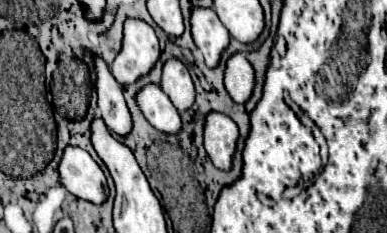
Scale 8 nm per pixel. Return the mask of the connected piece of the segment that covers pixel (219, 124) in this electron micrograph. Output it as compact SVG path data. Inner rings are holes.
M217 111L207 113L203 125L203 145L215 167L225 171L231 167L237 137L237 125L227 115Z

